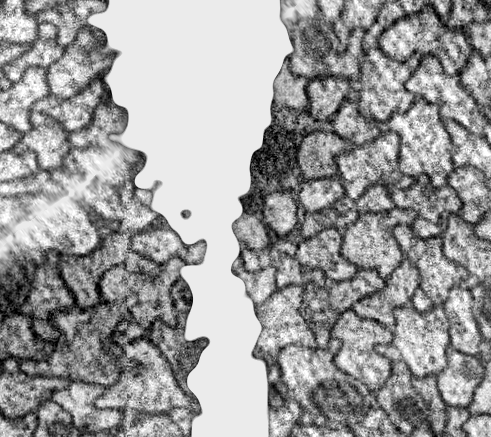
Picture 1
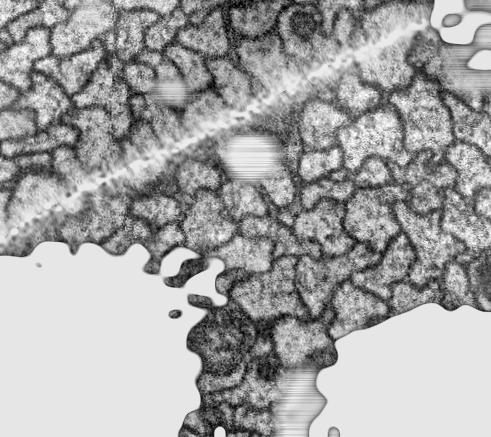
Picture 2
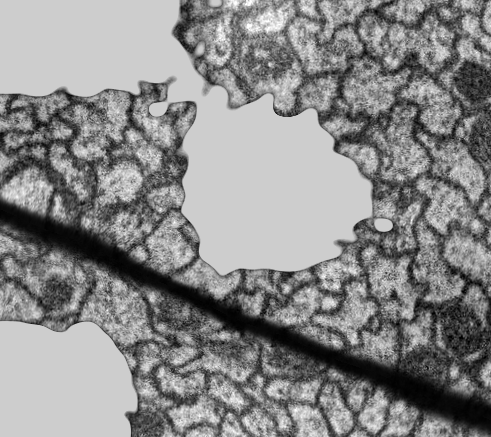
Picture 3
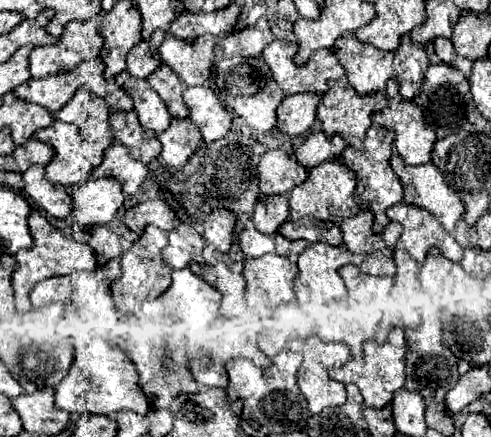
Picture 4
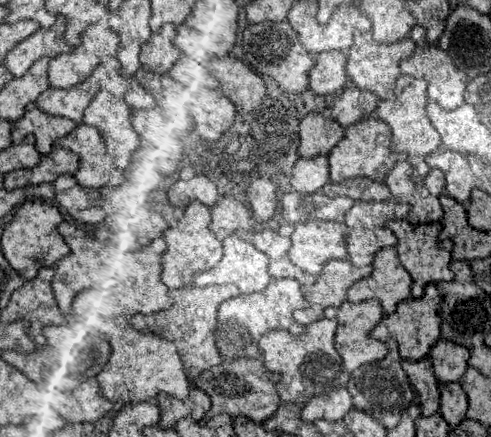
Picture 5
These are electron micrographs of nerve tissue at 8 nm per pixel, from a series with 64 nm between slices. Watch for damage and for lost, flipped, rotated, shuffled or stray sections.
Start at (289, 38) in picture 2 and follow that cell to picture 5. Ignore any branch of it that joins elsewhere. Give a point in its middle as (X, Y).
(338, 34)

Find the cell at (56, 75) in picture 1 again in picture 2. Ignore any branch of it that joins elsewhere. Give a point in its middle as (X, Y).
(96, 16)

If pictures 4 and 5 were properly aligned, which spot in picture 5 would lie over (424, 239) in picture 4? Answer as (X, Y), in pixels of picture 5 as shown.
(467, 183)

